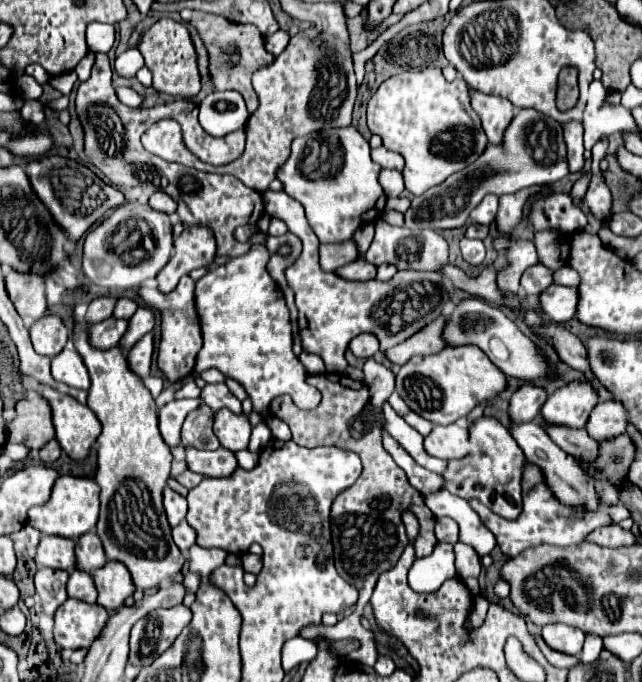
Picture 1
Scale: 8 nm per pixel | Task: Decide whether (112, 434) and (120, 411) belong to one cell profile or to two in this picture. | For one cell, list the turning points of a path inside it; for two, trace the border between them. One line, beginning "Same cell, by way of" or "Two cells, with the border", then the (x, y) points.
Same cell, by way of (119, 423)

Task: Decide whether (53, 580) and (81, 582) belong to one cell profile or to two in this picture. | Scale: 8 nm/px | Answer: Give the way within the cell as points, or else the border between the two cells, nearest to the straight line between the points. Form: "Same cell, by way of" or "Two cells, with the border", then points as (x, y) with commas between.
Two cells, with the border (68, 597), (66, 586), (69, 580), (70, 572)

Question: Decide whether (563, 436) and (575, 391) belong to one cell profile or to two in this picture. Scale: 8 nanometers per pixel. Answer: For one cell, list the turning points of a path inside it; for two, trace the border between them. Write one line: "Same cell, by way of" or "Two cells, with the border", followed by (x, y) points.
Two cells, with the border (540, 417), (546, 420), (547, 423), (565, 424), (567, 427), (574, 427), (575, 429), (586, 428)

